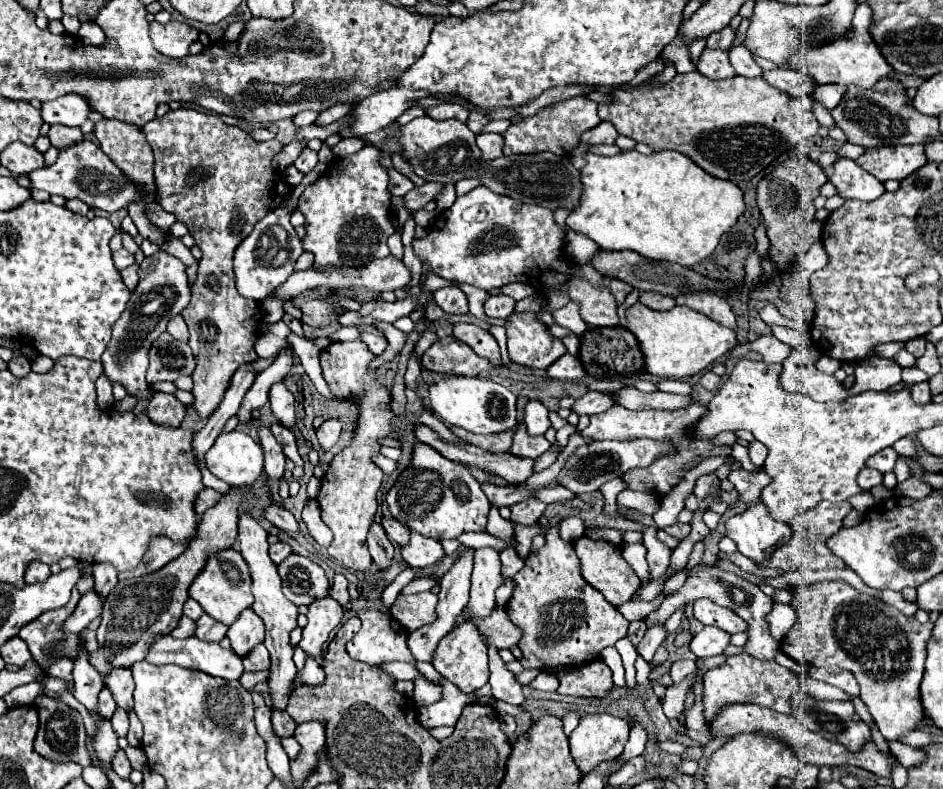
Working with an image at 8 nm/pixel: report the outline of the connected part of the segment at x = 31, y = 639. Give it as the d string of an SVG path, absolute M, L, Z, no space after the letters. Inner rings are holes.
M74 589L74 591L72 591L72 597L70 597L70 601L68 601L68 605L64 605L64 607L60 607L60 609L54 609L54 611L48 611L48 613L42 613L36 621L30 621L30 623L24 625L24 629L20 631L20 639L26 641L26 645L28 645L28 649L30 649L30 653L32 653L32 657L34 657L34 661L48 673L48 677L66 681L70 693L72 693L72 689L74 689L72 667L74 667L74 661L76 661L76 657L78 657L80 651L74 651L74 649L76 649L76 637L70 635L70 633L68 633L68 643L58 643L58 641L64 639L64 631L62 631L64 621L72 615L72 611L76 609L78 601L80 601L80 593L78 593L78 589ZM60 659L68 659L68 663L62 665Z

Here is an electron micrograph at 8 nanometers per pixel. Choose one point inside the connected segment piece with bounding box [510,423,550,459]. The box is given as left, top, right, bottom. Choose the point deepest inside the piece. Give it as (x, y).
(523, 445)

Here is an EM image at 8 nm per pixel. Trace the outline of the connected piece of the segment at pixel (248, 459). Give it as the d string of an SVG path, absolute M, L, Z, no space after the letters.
M230 431L222 433L206 453L206 465L212 475L232 487L252 487L264 471L264 453L250 435Z

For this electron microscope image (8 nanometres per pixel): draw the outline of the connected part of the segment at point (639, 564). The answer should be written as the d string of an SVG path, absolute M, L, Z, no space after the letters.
M624 545L624 559L632 565L632 569L636 571L636 575L648 583L650 581L650 573L648 573L648 563L646 563L646 549L642 545Z

